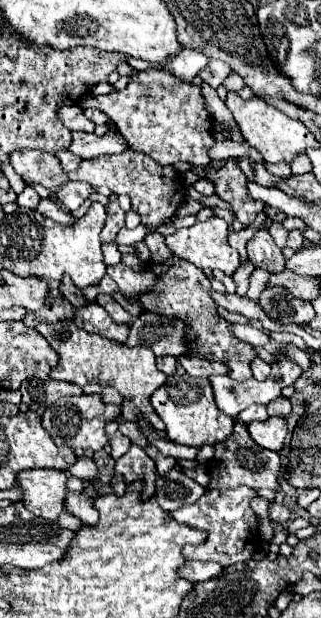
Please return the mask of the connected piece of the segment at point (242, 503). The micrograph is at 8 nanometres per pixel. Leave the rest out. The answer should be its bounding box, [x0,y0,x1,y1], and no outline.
[170,485,258,567]

